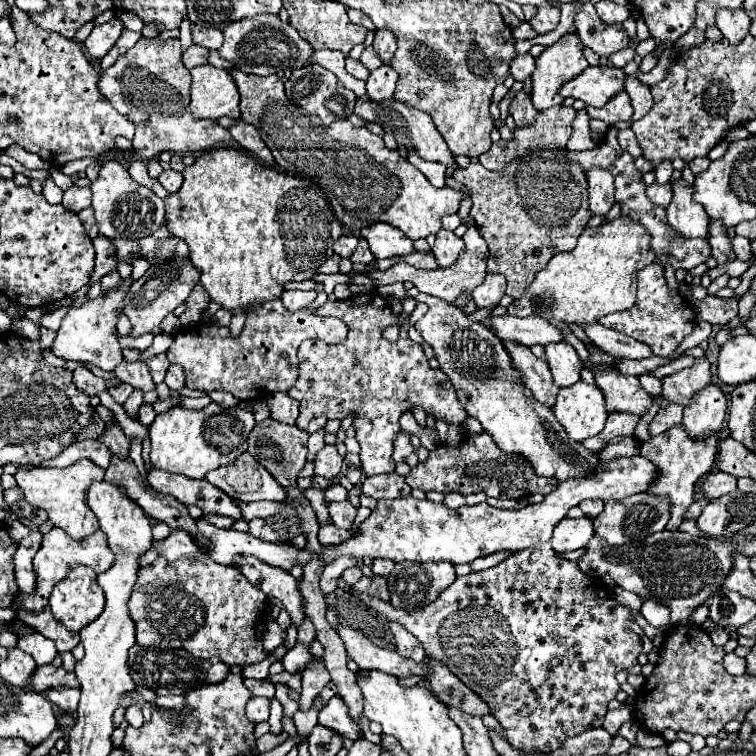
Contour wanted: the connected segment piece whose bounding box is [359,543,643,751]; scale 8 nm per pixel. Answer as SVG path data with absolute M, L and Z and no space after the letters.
M543 543L543 545L535 545L531 549L523 549L519 553L513 553L509 555L505 561L497 563L495 567L489 567L485 571L479 571L479 573L469 573L469 575L463 575L463 577L457 577L453 581L451 587L447 587L431 605L427 605L427 609L421 609L421 611L413 611L413 613L407 613L403 609L393 609L389 603L385 601L379 601L379 599L373 599L373 597L367 597L367 595L359 595L359 599L363 603L367 603L371 609L375 609L377 613L385 615L387 619L393 619L393 621L399 621L409 633L413 633L427 657L431 659L437 659L441 661L443 665L447 665L451 669L451 673L455 673L469 689L473 689L483 701L489 703L491 707L491 713L493 717L503 725L505 729L505 737L511 745L523 749L523 751L533 751L533 749L539 749L539 751L553 751L557 747L563 745L563 741L567 737L573 737L573 735L579 735L583 731L589 731L589 729L597 729L601 727L603 723L603 717L607 713L607 703L617 695L617 691L621 689L615 675L619 671L625 671L629 669L631 665L637 665L637 657L639 653L643 651L643 641L639 635L635 635L627 625L629 623L635 623L633 617L631 617L631 609L627 605L621 605L613 591L595 575L589 575L585 571L579 569L577 563L573 561L567 561L563 557L559 557L553 547L549 543Z

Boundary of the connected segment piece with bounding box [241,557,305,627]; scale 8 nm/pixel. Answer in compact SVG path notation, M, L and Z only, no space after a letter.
M243 557L241 573L247 577L247 581L257 585L267 596L279 599L287 613L291 615L291 625L301 627L301 623L305 621L303 597L291 573L275 569L271 565L261 565L261 561L255 561L255 557Z

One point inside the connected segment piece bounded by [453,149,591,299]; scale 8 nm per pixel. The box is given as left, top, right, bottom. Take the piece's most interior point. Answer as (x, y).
(535, 207)

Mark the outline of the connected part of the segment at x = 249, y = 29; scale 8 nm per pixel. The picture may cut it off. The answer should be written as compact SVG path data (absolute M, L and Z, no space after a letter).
M259 15L259 17L245 19L245 21L235 21L223 29L223 37L225 41L219 49L219 55L231 61L233 67L241 69L243 73L251 73L251 75L275 75L275 73L283 75L285 71L293 71L297 67L307 65L315 53L315 49L289 23L283 23L277 15Z

